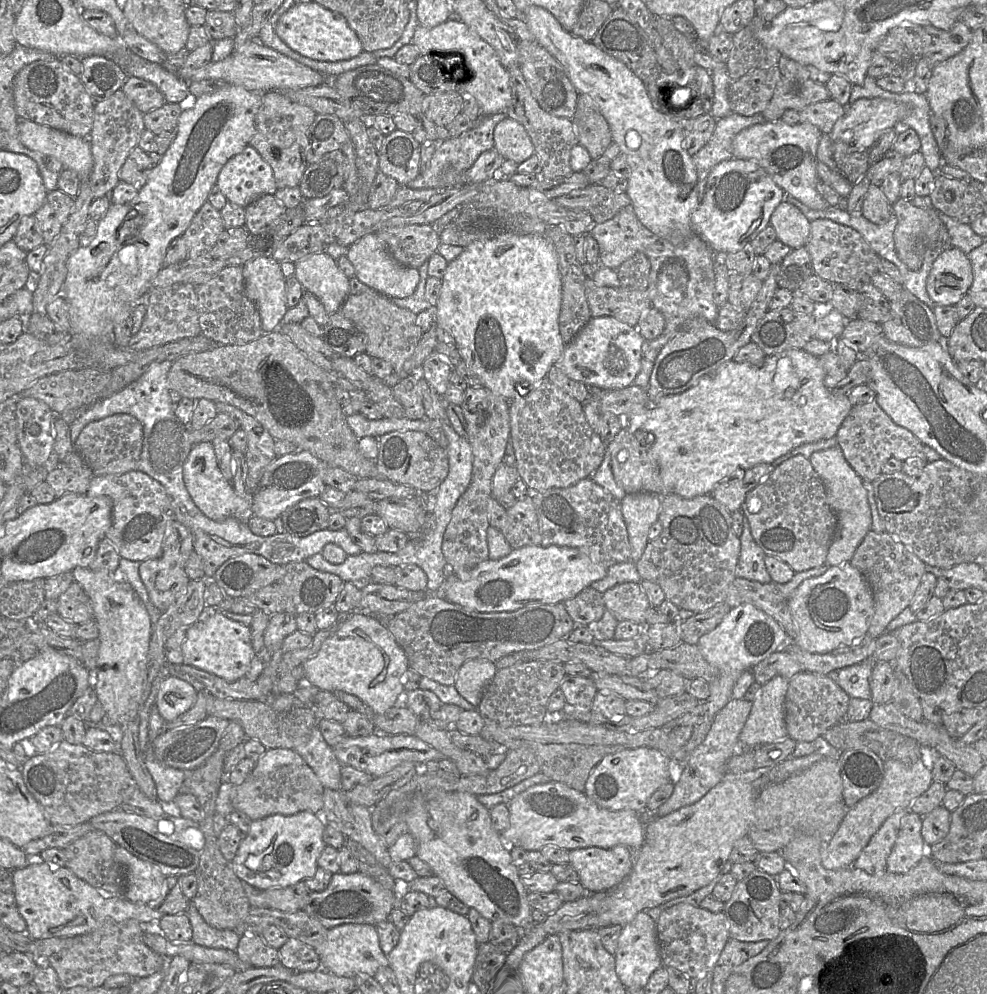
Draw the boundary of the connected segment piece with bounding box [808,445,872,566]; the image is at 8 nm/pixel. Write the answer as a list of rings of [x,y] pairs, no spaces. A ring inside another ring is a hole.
[[[837,445],[816,451],[808,459],[825,485],[827,502],[837,518],[836,532],[829,547],[825,565],[836,566],[848,563],[866,534],[871,531],[871,509],[863,479],[849,465]]]

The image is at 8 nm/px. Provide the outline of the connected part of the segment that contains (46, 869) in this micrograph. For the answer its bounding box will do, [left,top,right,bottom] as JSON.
[11,859,168,940]

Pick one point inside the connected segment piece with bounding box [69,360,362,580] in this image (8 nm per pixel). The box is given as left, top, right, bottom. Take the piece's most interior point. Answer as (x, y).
(166, 444)

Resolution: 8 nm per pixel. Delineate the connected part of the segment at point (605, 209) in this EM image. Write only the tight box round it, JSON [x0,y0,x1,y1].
[553,183,630,224]

